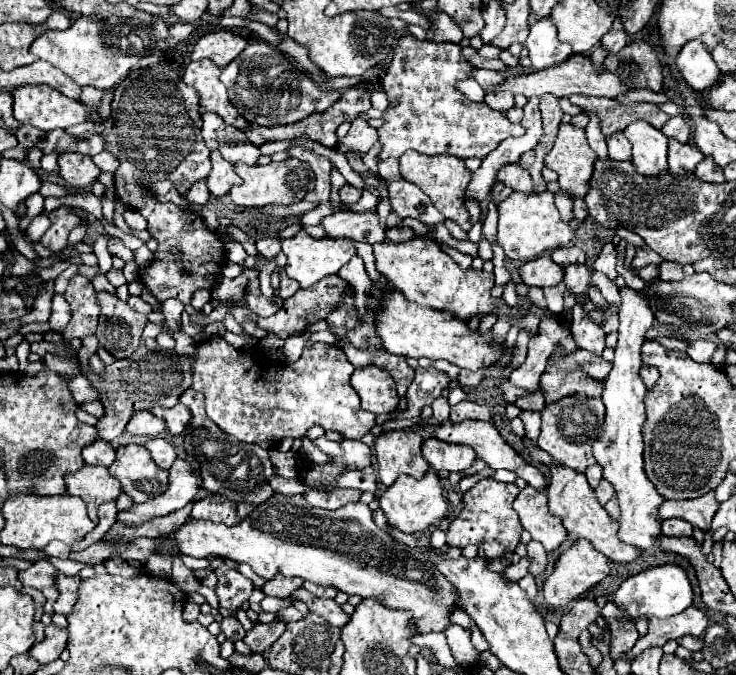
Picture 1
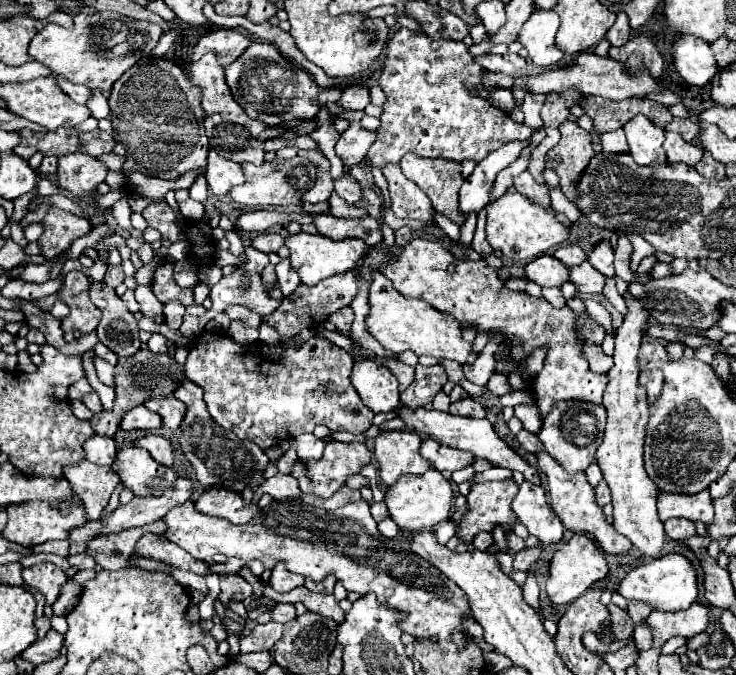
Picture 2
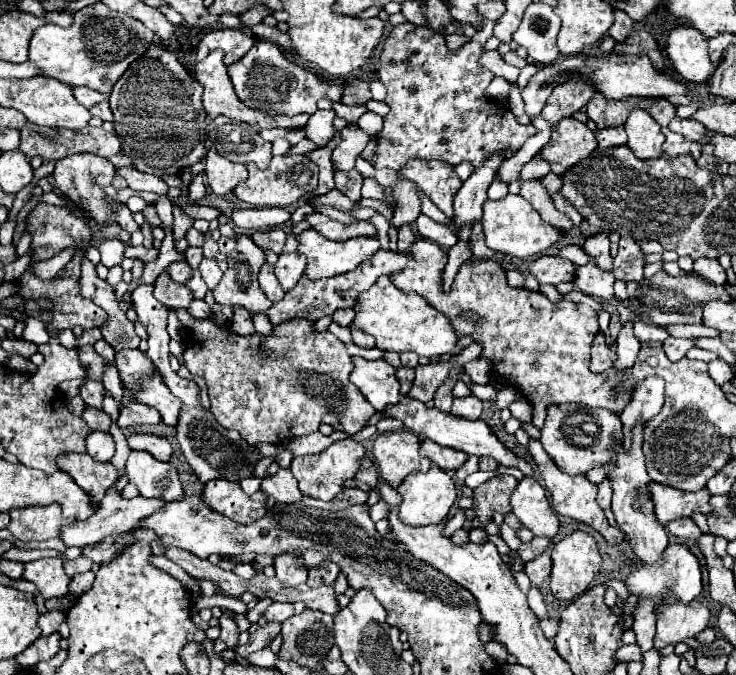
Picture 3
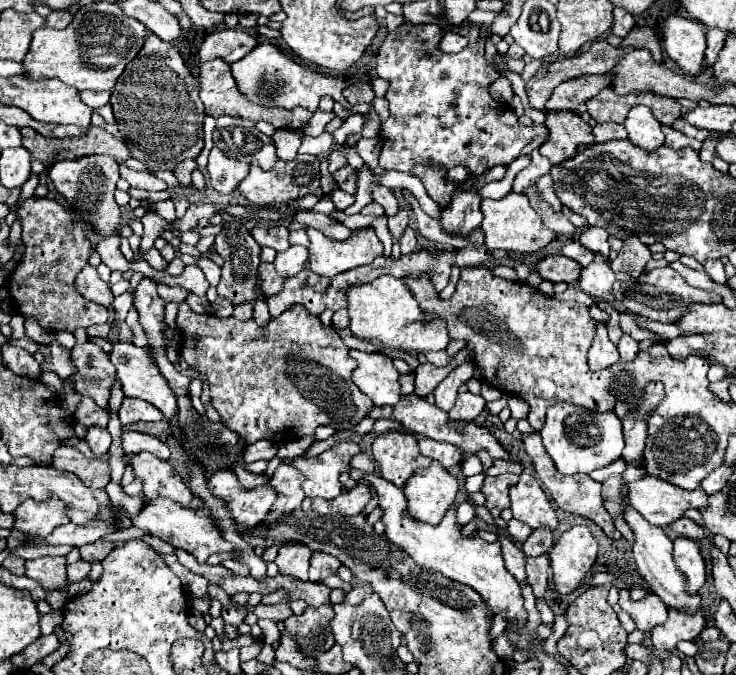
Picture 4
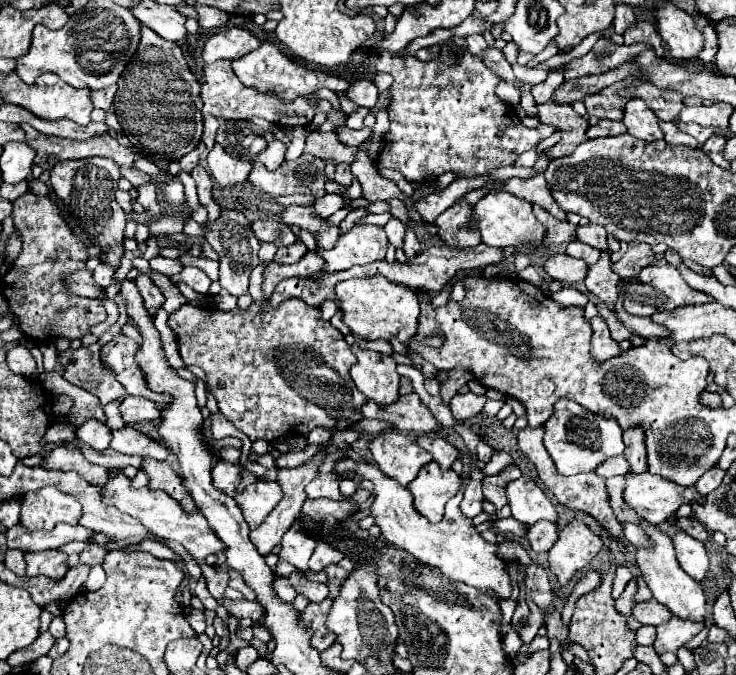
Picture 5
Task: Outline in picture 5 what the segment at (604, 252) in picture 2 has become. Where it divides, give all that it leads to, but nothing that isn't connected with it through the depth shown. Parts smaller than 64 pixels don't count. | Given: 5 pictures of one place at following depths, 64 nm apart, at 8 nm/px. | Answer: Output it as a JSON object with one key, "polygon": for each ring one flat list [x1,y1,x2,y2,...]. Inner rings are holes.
{"polygon":[[586,224,586,226,580,226,578,228,578,240,584,242,584,244,590,244,598,250,608,250,608,244,606,244,606,230,602,226,596,226,596,224]]}

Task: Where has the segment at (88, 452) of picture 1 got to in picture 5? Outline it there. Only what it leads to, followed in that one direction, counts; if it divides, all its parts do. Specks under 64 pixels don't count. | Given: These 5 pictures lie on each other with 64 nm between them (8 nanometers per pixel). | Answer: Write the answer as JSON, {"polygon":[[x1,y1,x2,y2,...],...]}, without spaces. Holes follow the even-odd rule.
{"polygon":[[90,418,90,422,84,422,82,426,78,426,76,438,80,438,90,448,102,452,102,450,108,448,110,438,112,438,112,432,110,432,110,428,104,422,98,422,98,420]]}

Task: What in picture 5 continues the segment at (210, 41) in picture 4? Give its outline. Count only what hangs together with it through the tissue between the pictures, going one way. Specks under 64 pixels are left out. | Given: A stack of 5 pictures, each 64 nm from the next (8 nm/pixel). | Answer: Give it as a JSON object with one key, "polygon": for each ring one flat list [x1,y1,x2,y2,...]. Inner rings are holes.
{"polygon":[[232,26,210,36,210,40,204,46,202,58,204,62,214,62,218,58,234,60,256,50,258,46,260,46,260,40,254,34,250,34,250,30,242,26]]}

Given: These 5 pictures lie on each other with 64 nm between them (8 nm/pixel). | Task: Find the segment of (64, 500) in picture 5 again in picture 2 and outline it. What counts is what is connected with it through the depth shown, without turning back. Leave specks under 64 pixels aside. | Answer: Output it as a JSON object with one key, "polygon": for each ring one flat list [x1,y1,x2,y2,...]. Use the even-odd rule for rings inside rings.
{"polygon":[[66,500,66,504,70,506,68,516,64,516,60,512,58,506,52,506,48,502,22,502,22,504,14,504,8,506,8,524,2,530,2,536,18,542,22,546,32,546,32,544,42,544,46,540,66,540,70,528,84,526,88,521,88,517,83,506,72,506,71,500]]}

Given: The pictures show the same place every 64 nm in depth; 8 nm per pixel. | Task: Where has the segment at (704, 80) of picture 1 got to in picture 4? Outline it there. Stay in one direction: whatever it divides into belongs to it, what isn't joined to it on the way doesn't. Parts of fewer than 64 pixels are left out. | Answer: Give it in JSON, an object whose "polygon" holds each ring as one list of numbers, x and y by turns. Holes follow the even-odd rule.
{"polygon":[[668,16,662,26,662,44,668,56,680,64,686,74,698,74,704,62,706,32,688,18]]}

